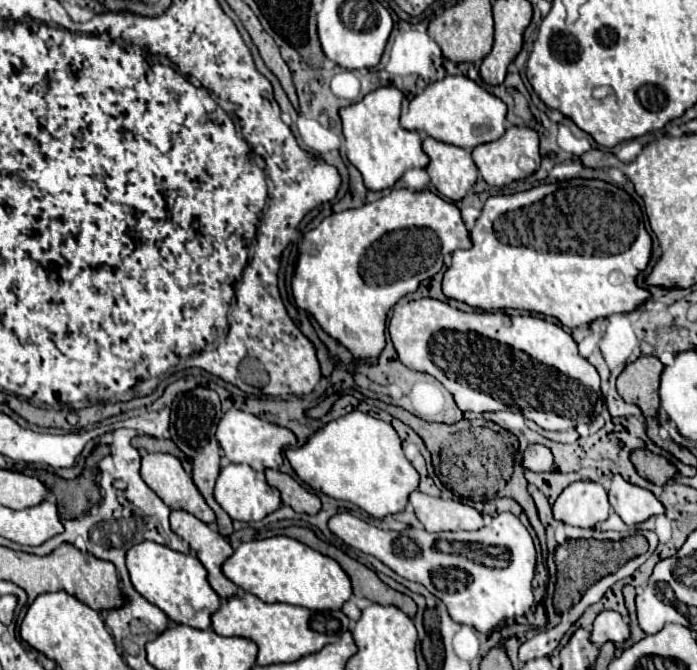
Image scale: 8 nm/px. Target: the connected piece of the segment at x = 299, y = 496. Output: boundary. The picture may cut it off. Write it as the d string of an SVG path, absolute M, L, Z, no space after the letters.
M267 469L265 471L267 483L275 489L279 489L281 499L285 505L293 507L297 513L307 513L307 515L317 515L321 509L321 501L317 495L305 491L295 479L291 479L289 475L275 471L275 469Z

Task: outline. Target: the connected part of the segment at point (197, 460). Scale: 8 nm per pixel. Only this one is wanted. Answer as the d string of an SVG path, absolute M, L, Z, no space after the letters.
M197 387L189 393L177 395L175 401L171 403L169 437L193 461L193 481L195 481L197 489L201 491L201 495L205 497L207 505L215 511L217 525L219 525L217 529L227 537L233 531L231 519L213 499L213 485L215 485L217 475L219 475L219 443L215 439L215 429L217 429L219 419L221 419L221 403L219 403L217 393L211 389L205 389L205 387Z

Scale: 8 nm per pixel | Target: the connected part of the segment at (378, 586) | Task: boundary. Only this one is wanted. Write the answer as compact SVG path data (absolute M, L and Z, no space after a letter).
M289 527L289 529L283 529L283 535L293 537L297 541L309 545L311 549L315 549L315 551L331 557L331 559L335 559L341 565L341 569L349 575L355 597L365 597L365 599L369 599L373 603L379 603L379 605L395 605L397 609L401 609L409 617L415 615L417 607L415 607L415 603L413 603L411 597L393 591L389 585L385 585L375 575L375 571L371 571L365 565L361 565L359 561L351 559L341 549L337 549L337 547L333 547L333 545L317 539L311 529L307 529L307 527Z

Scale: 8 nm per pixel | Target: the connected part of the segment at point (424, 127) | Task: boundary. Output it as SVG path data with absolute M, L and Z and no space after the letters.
M449 75L441 81L431 83L423 93L411 99L407 113L401 115L401 125L409 131L419 131L437 141L473 149L481 143L495 141L505 133L505 115L507 105L499 97L463 75Z

